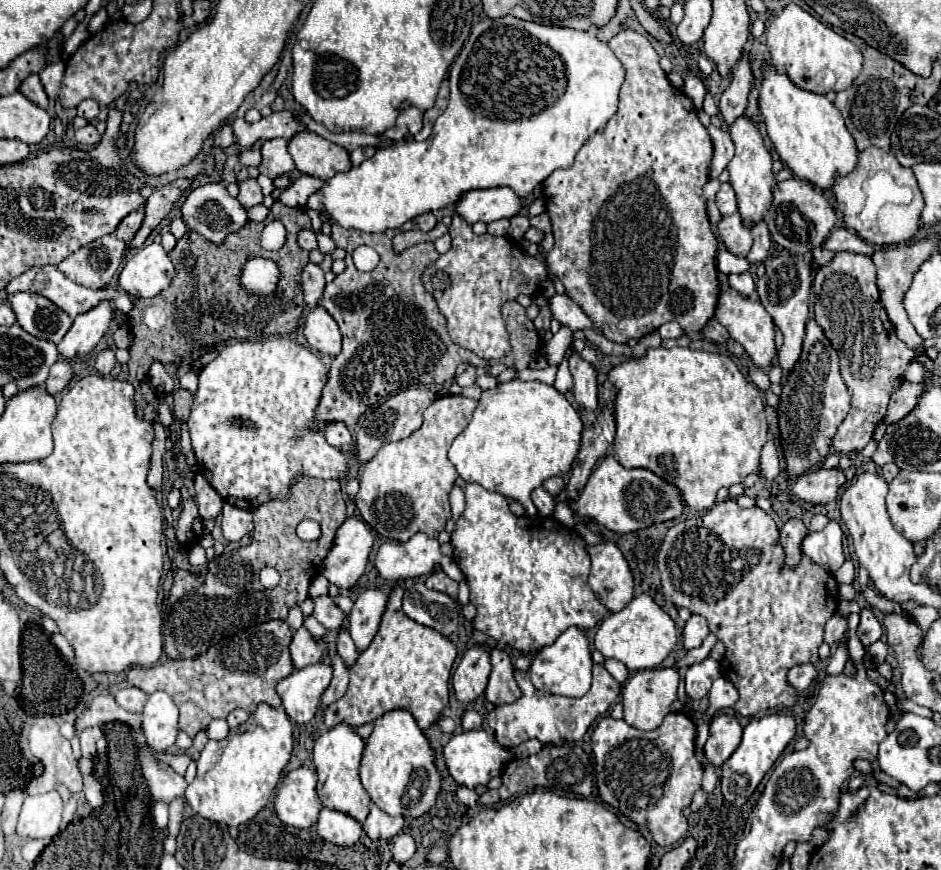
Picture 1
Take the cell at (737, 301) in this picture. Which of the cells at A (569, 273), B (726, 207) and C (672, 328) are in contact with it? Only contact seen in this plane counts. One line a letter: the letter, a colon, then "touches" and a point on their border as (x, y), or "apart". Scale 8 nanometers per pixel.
A: touches (717, 303)
B: apart
C: apart

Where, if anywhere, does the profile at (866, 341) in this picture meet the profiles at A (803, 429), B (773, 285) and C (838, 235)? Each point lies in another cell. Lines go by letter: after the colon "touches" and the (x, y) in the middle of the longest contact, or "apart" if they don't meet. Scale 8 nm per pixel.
A: touches (840, 376)
B: touches (812, 281)
C: touches (854, 252)

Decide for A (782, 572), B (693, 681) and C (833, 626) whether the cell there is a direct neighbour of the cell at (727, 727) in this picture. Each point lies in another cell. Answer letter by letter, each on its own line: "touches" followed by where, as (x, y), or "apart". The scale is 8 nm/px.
A: touches (736, 716)
B: apart
C: apart

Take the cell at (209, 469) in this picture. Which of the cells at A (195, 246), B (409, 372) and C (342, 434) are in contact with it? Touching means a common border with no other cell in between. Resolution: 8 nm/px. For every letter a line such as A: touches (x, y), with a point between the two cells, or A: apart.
A: touches (246, 340)
B: touches (318, 401)
C: touches (333, 445)

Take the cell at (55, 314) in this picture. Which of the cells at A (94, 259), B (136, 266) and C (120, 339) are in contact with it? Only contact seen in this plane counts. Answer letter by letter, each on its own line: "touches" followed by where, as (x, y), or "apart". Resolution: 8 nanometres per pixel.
A: apart
B: apart
C: apart

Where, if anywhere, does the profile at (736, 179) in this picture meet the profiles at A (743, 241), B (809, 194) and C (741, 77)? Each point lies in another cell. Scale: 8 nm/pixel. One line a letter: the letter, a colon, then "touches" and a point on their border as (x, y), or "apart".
A: touches (743, 221)
B: touches (771, 202)
C: touches (735, 120)

